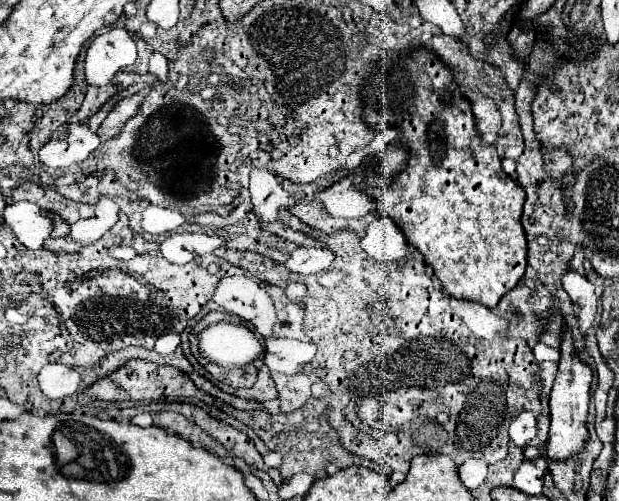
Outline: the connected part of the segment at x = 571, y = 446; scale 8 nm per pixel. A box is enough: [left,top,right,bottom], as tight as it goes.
[547,331,591,461]

